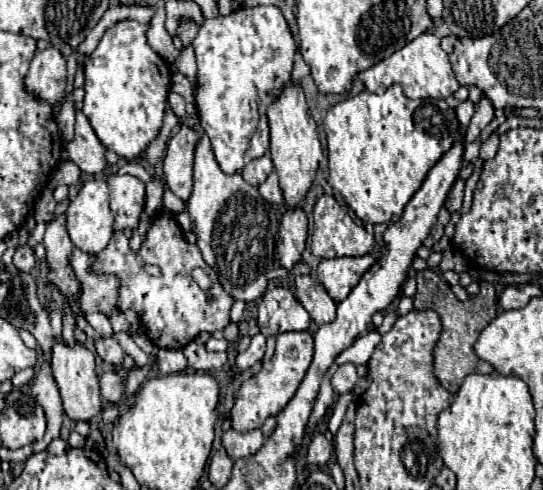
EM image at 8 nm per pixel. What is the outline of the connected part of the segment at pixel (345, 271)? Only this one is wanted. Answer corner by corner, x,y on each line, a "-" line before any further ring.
371,254
357,256
357,258
343,256
343,258
321,260
317,268
317,280
325,286
327,294
335,302
341,302
357,286
357,282
373,266
373,262
375,258

